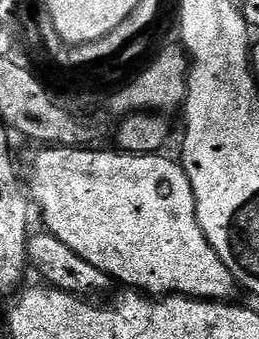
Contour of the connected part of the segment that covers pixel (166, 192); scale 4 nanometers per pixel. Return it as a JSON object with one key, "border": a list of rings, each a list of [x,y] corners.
{"border":[[[46,145],[33,158],[33,194],[31,190],[31,198],[41,209],[41,214],[45,217],[44,229],[48,233],[53,234],[59,240],[63,240],[63,244],[67,244],[67,248],[71,248],[71,252],[75,252],[79,256],[83,256],[83,260],[87,260],[87,264],[95,264],[95,268],[99,268],[103,272],[107,272],[110,279],[117,278],[125,288],[136,288],[138,291],[144,292],[150,296],[168,296],[170,294],[183,294],[195,298],[204,298],[206,300],[229,300],[234,296],[233,293],[239,290],[236,280],[233,278],[232,272],[223,264],[223,260],[219,260],[219,256],[215,252],[215,248],[211,248],[211,244],[207,240],[207,236],[203,232],[203,228],[197,219],[197,205],[195,204],[195,196],[191,188],[191,180],[185,174],[185,169],[181,167],[180,161],[163,157],[160,153],[155,154],[126,154],[118,152],[116,149],[97,150],[101,148],[74,148],[72,146],[51,146]]]}

